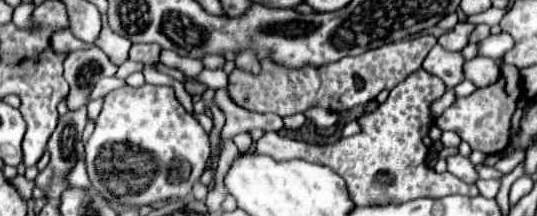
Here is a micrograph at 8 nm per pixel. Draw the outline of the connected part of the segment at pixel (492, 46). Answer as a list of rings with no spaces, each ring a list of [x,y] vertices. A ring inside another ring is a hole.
[[[507,32],[501,34],[491,34],[485,40],[479,42],[479,56],[489,56],[489,58],[503,58],[505,52],[509,52],[515,46],[515,40],[511,40],[511,36]]]

